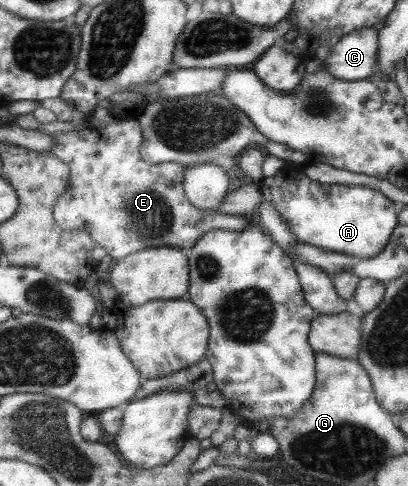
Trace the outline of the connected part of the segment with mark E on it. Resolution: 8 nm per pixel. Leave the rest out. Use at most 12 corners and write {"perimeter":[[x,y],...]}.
{"perimeter":[[138,120],[52,134],[59,233],[121,260],[188,251],[239,215],[197,210],[179,163],[140,156]]}

